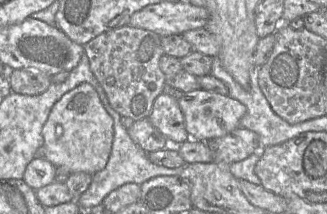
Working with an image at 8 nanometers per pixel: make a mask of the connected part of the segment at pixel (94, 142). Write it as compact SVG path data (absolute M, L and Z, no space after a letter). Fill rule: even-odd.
M81 83L65 93L52 107L42 129L44 158L55 167L64 166L73 172L86 172L90 175L104 169L112 148L114 129L113 119L102 105L92 85Z

